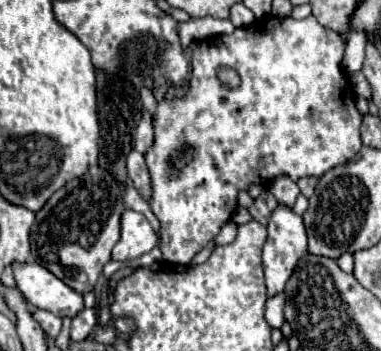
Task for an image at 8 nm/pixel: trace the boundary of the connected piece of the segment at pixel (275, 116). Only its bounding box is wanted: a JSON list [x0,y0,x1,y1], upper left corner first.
[145,16,361,264]

